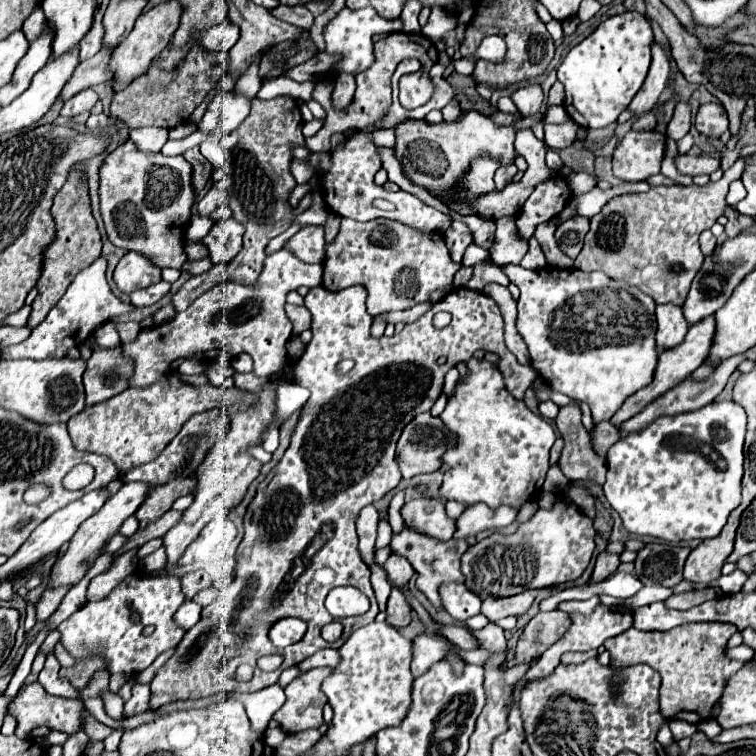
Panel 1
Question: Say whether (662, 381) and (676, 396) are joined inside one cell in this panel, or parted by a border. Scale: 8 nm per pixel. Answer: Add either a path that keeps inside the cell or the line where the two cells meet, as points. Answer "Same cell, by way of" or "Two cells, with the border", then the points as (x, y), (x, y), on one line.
Two cells, with the border (638, 413), (649, 403), (657, 399), (658, 396), (663, 395), (665, 391), (668, 391), (671, 387), (676, 387), (683, 379), (692, 375)

